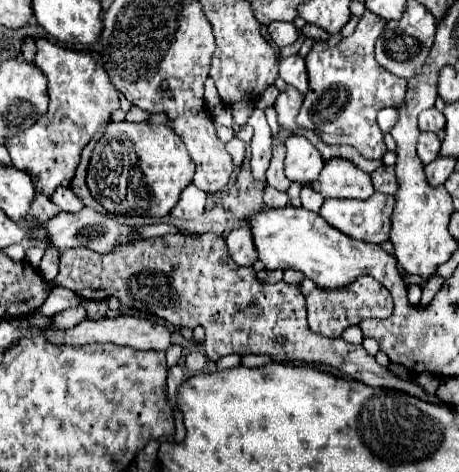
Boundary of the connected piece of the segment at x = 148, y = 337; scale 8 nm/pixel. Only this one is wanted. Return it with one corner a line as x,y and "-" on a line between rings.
116,317
116,319
100,319
100,321
82,321
72,329
44,329
44,337
52,345
86,345
86,343
116,343
116,345
130,345
140,351
166,351
172,345
172,333
162,323
152,323
140,317

